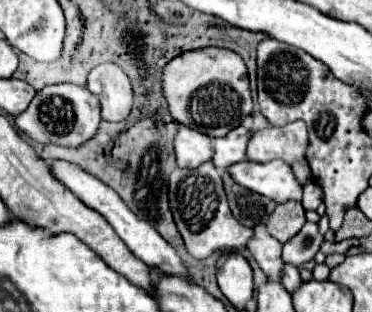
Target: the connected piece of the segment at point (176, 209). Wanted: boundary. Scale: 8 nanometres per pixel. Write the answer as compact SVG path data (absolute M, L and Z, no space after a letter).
M209 161L197 169L175 169L169 177L169 205L175 225L185 241L185 249L195 259L207 259L213 251L245 249L253 239L253 229L241 225L229 211L221 175Z

